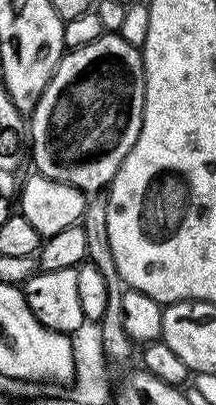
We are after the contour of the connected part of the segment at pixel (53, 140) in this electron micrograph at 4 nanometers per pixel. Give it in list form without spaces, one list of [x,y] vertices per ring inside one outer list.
[[[102,33],[91,44],[62,53],[37,100],[37,106],[31,112],[33,162],[37,165],[34,167],[43,176],[80,190],[104,191],[119,172],[127,152],[135,148],[135,140],[139,140],[144,107],[145,62],[141,58],[141,50],[121,38],[120,33]]]

